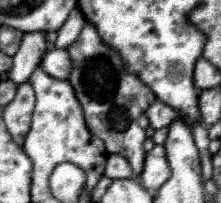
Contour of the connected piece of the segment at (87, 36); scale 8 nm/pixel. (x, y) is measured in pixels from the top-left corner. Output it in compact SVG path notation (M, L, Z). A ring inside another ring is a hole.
M90 21L84 23L80 37L68 47L68 53L72 59L72 73L68 81L74 87L74 93L84 109L88 129L104 141L107 153L124 155L134 173L140 173L146 155L142 147L146 133L138 125L138 117L148 109L148 105L156 101L154 93L140 81L138 75L126 71L120 53L100 39L96 27Z

